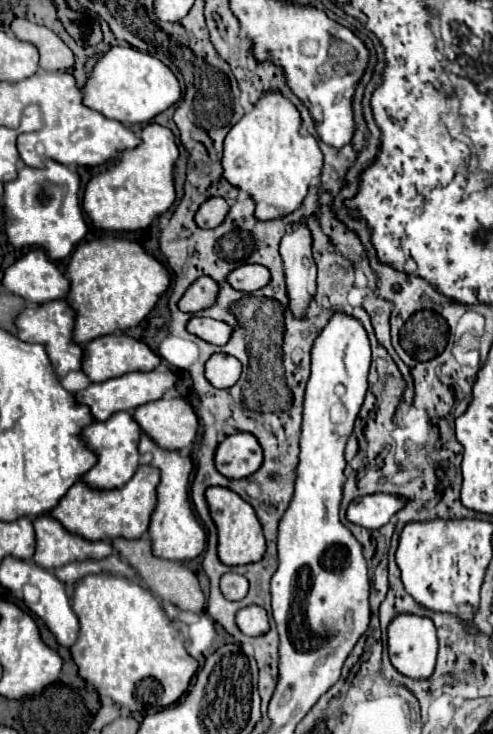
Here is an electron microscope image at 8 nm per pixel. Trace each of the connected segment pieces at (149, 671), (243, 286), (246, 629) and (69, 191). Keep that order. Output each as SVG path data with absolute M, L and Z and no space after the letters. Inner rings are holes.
M108 573L86 575L74 587L72 609L80 619L80 635L70 649L72 659L78 665L78 675L92 685L100 697L110 697L116 705L122 705L134 713L168 707L186 693L194 673L198 671L198 661L186 651L180 631L172 625L162 605L150 591L130 583L124 577Z
M242 265L230 271L228 275L230 287L236 291L244 291L244 293L262 289L268 285L268 281L270 281L270 271L262 265Z
M248 605L238 611L236 615L238 629L248 637L258 637L268 631L268 615L258 605Z
M48 163L44 169L22 167L18 171L18 177L4 187L4 233L8 237L8 243L14 247L38 245L50 255L52 261L66 259L88 231L80 201L76 197L78 189L80 177L60 163ZM66 197L76 199L78 209L66 209Z

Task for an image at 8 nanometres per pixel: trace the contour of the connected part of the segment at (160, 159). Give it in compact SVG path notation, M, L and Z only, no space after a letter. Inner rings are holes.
M150 123L140 131L142 143L134 149L120 151L120 157L104 173L94 175L86 189L82 207L92 225L102 231L138 231L146 229L158 215L172 207L174 179L172 169L178 159L178 147L170 129Z

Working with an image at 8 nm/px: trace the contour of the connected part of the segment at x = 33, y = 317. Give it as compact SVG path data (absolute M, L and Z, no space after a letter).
M58 299L50 303L42 303L38 307L24 307L16 317L16 337L26 343L40 343L46 347L46 353L50 357L50 363L58 375L58 379L64 379L70 371L82 369L82 357L84 349L72 341L72 329L74 329L74 309Z

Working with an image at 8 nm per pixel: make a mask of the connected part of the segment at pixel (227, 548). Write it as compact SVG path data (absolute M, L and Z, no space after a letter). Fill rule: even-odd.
M208 487L206 501L210 507L210 515L218 529L218 557L226 565L248 565L256 563L264 557L266 541L262 535L262 525L248 501L244 501L238 493L226 487Z

